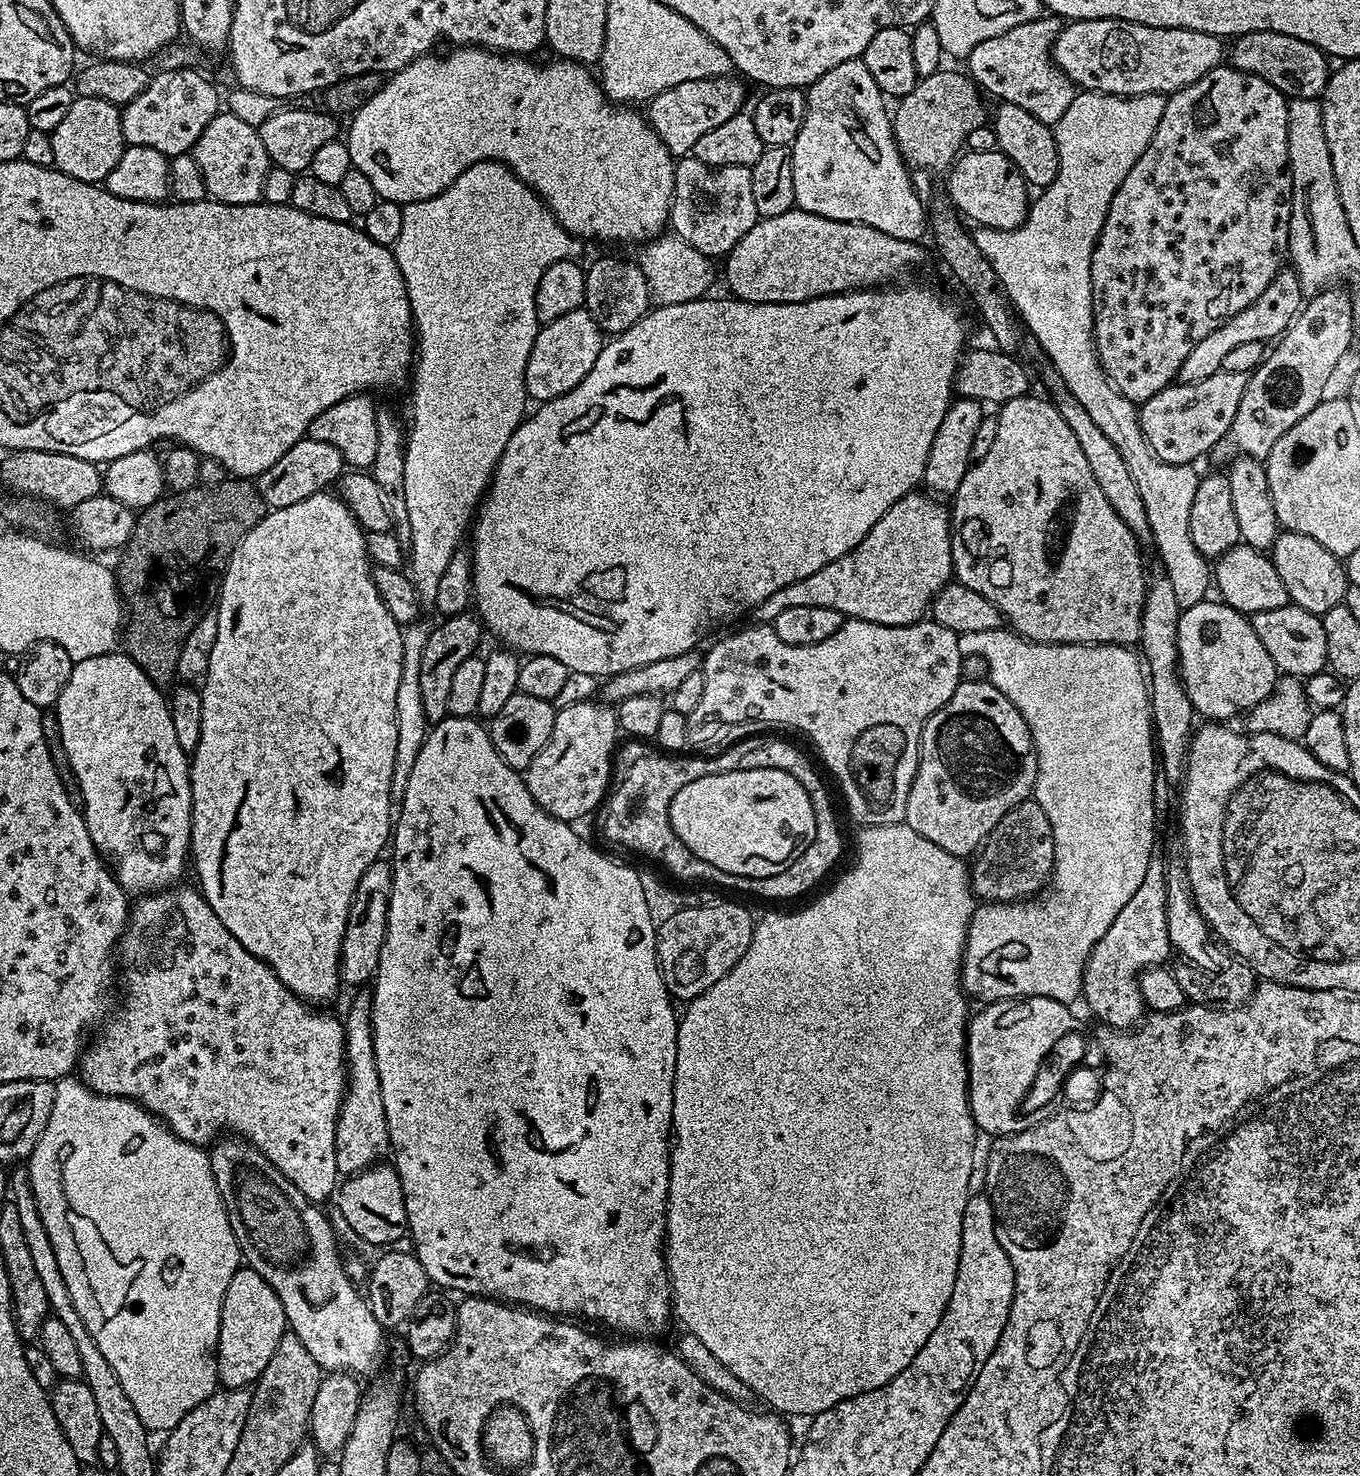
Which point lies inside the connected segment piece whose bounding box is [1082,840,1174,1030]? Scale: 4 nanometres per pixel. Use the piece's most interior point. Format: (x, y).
(1139, 939)

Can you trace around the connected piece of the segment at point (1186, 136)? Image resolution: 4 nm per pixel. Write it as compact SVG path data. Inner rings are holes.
M1219 66L1210 70L1204 77L1198 78L1192 85L1178 89L1178 91L1167 97L1166 110L1162 110L1162 122L1158 122L1158 130L1154 130L1154 138L1150 138L1150 146L1146 146L1142 158L1138 158L1138 162L1134 162L1134 166L1130 166L1130 174L1126 174L1126 178L1122 178L1122 186L1118 186L1114 198L1110 202L1110 210L1106 214L1106 222L1102 226L1100 237L1096 239L1094 254L1090 262L1090 274L1092 275L1092 339L1096 346L1096 357L1100 359L1100 365L1105 374L1108 375L1108 380L1131 404L1137 406L1144 404L1150 398L1154 398L1154 394L1158 394L1158 390L1167 388L1169 384L1173 383L1179 377L1182 362L1186 362L1186 358L1190 358L1190 350L1194 350L1194 346L1198 346L1198 342L1202 342L1202 338L1206 338L1206 334L1218 330L1218 326L1226 323L1231 316L1246 310L1266 290L1266 286L1270 286L1270 282L1282 270L1283 264L1280 263L1283 260L1285 262L1288 256L1291 209L1292 176L1288 172L1288 100L1279 90L1274 86L1270 86L1270 82L1266 82L1254 74L1239 72L1237 68L1231 66Z

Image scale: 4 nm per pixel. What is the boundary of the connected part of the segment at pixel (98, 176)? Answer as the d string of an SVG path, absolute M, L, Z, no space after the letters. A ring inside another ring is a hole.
M76 96L70 111L54 131L51 132L54 142L54 167L56 171L70 178L78 178L78 182L100 184L118 166L118 158L122 158L126 141L122 134L121 109L110 102L102 102L102 98L86 98Z

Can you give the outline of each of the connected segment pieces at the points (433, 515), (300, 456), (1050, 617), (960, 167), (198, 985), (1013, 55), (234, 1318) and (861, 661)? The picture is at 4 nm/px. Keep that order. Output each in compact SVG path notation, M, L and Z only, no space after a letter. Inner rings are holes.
M483 160L474 166L470 166L442 194L434 198L419 200L413 204L403 205L402 231L398 233L398 242L392 245L391 250L398 262L398 270L406 282L406 294L412 311L412 323L414 325L414 348L418 355L414 360L414 371L410 376L412 384L412 429L411 426L406 432L406 443L404 445L405 456L405 496L406 513L410 520L410 550L412 550L412 572L410 579L416 587L416 593L420 595L425 605L434 605L434 594L438 594L438 582L442 579L442 573L450 563L450 558L461 547L463 538L466 536L466 529L469 527L470 519L474 511L481 503L482 497L491 481L492 473L496 471L496 464L502 458L502 450L506 450L506 442L514 434L514 430L525 419L524 403L529 403L530 397L526 390L526 366L530 358L530 350L536 341L538 321L536 318L536 291L538 282L542 282L542 274L554 264L579 257L581 241L568 233L554 218L554 214L540 201L539 196L532 188L526 186L522 181L516 179L516 175L496 160ZM461 324L464 329L460 336L468 340L465 346L464 360L468 365L465 368L452 368L452 328ZM505 360L508 365L505 368L496 368Z
M305 438L290 446L290 450L286 450L286 454L282 454L282 458L278 458L274 466L270 466L270 470L255 477L254 483L269 509L281 508L294 506L294 502L302 502L314 494L331 489L345 471L346 465L342 454L338 454L338 450L330 446L330 442Z
M1029 394L1022 398L1012 398L999 405L995 413L998 430L994 433L994 443L986 453L986 458L975 461L972 467L966 470L966 478L962 478L962 486L958 486L955 496L951 497L952 571L955 579L959 583L970 586L970 590L982 594L982 598L988 599L994 606L998 606L1007 627L1017 636L1024 636L1027 640L1039 644L1135 645L1140 638L1144 600L1147 598L1150 583L1150 576L1144 573L1144 556L1140 553L1141 541L1136 540L1135 534L1114 512L1113 506L1102 494L1102 487L1094 480L1089 463L1082 454L1082 447L1079 446L1073 430L1070 430L1062 415L1058 414L1051 399L1040 396Z
M965 151L947 169L946 175L948 175L948 189L946 189L948 199L961 217L973 220L971 222L973 225L1010 230L1028 219L1024 193L1029 192L1030 185L1014 166L1014 162L1010 162L1010 158L1006 158L1003 152Z
M183 886L173 887L171 890L161 891L159 894L148 894L143 897L144 900L140 905L135 905L134 911L130 916L130 927L125 931L119 945L118 945L118 964L124 967L124 1009L120 1013L117 1011L99 1029L100 1037L92 1044L92 1049L83 1053L82 1059L78 1065L79 1079L83 1080L86 1087L94 1090L103 1096L121 1096L127 1100L135 1100L136 1103L141 1104L145 1110L151 1112L161 1124L166 1125L170 1131L178 1138L182 1138L186 1142L196 1144L199 1146L208 1146L213 1143L221 1135L223 1128L229 1128L229 1133L235 1134L237 1137L243 1138L248 1143L253 1144L263 1156L274 1166L278 1166L278 1170L282 1170L282 1174L286 1174L286 1178L290 1178L290 1182L294 1182L294 1186L298 1186L298 1190L302 1190L302 1194L306 1194L306 1198L312 1201L313 1204L320 1206L325 1202L323 1200L331 1201L334 1193L338 1188L338 1173L336 1170L336 1127L338 1126L338 1118L340 1117L340 1107L344 1101L344 1090L348 1086L348 1070L346 1061L344 1059L344 1026L339 1019L336 1020L332 1016L319 1016L316 1012L311 1012L309 1005L300 997L293 994L291 990L284 985L279 978L274 974L274 970L270 970L270 966L266 966L266 962L262 962L254 954L250 954L250 950L246 950L242 946L242 942L238 942L238 938L234 938L234 934L230 934L230 930L226 930L226 926L222 926L222 918L218 918L218 914L214 914L214 910L206 902L206 898L195 887L182 888ZM164 932L164 944L151 944L148 939L151 936L160 936Z
M1044 14L1038 20L1022 22L1022 26L1006 30L1006 34L998 34L998 38L986 38L986 42L978 42L978 46L974 46L974 50L966 58L967 75L989 97L997 96L997 101L1022 106L1022 110L1026 110L1026 114L1034 114L1038 122L1054 126L1058 118L1066 114L1066 106L1074 102L1078 91L1071 78L1052 57L1052 45L1061 27L1061 21L1057 17Z
M241 1266L230 1278L230 1286L224 1295L220 1311L220 1337L216 1343L216 1374L221 1385L230 1388L243 1388L255 1385L260 1375L266 1370L278 1342L289 1331L286 1310L282 1310L282 1302L278 1302L278 1294L253 1268Z
M931 618L917 620L915 624L903 624L902 626L886 626L878 622L866 622L865 620L845 619L843 626L830 638L823 642L814 642L814 646L790 646L778 638L778 634L772 627L759 622L751 625L753 628L744 628L733 636L724 636L712 649L702 656L702 671L706 678L706 687L702 690L702 699L694 710L686 713L686 734L688 743L693 749L704 750L707 744L716 744L724 736L727 728L736 728L739 724L748 724L751 720L761 720L764 724L785 724L788 728L797 728L805 732L812 739L814 747L820 751L826 767L832 771L834 779L840 783L840 792L848 803L848 812L857 820L857 825L870 824L899 824L906 814L906 798L910 794L910 786L916 777L916 767L920 757L920 735L924 729L924 723L946 702L950 702L950 694L960 685L962 673L960 663L962 657L958 650L958 636L954 630L946 630L946 626L936 623Z

